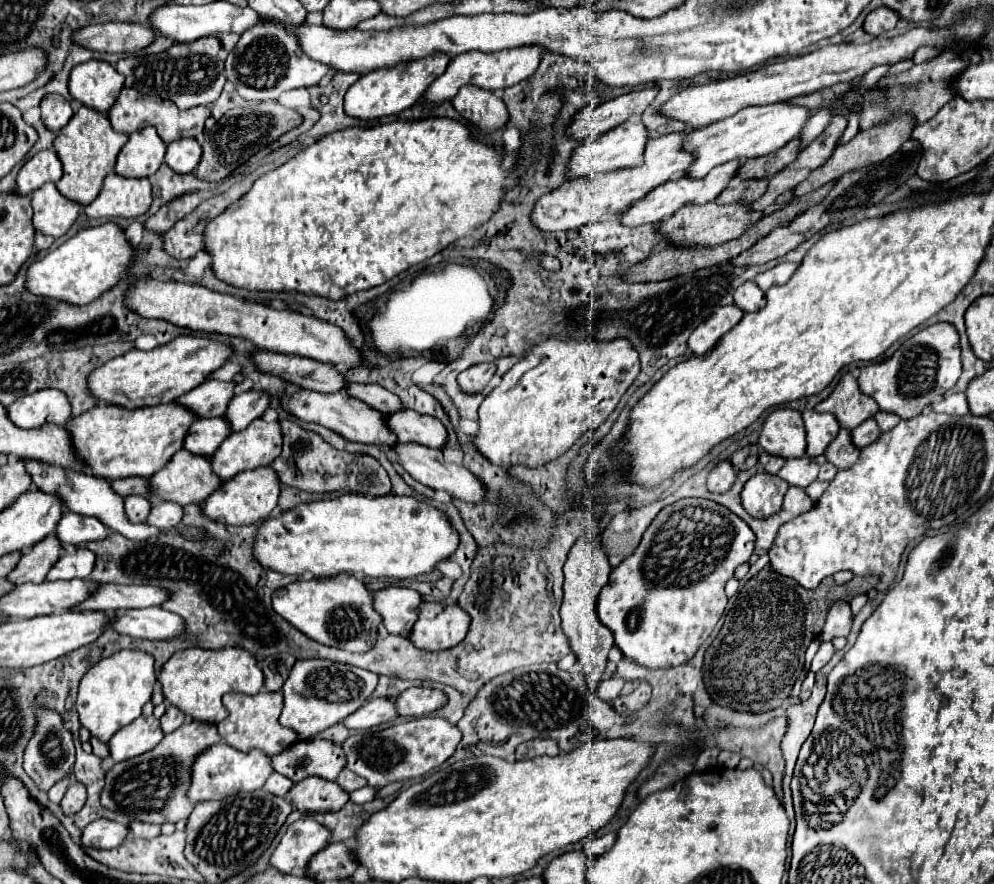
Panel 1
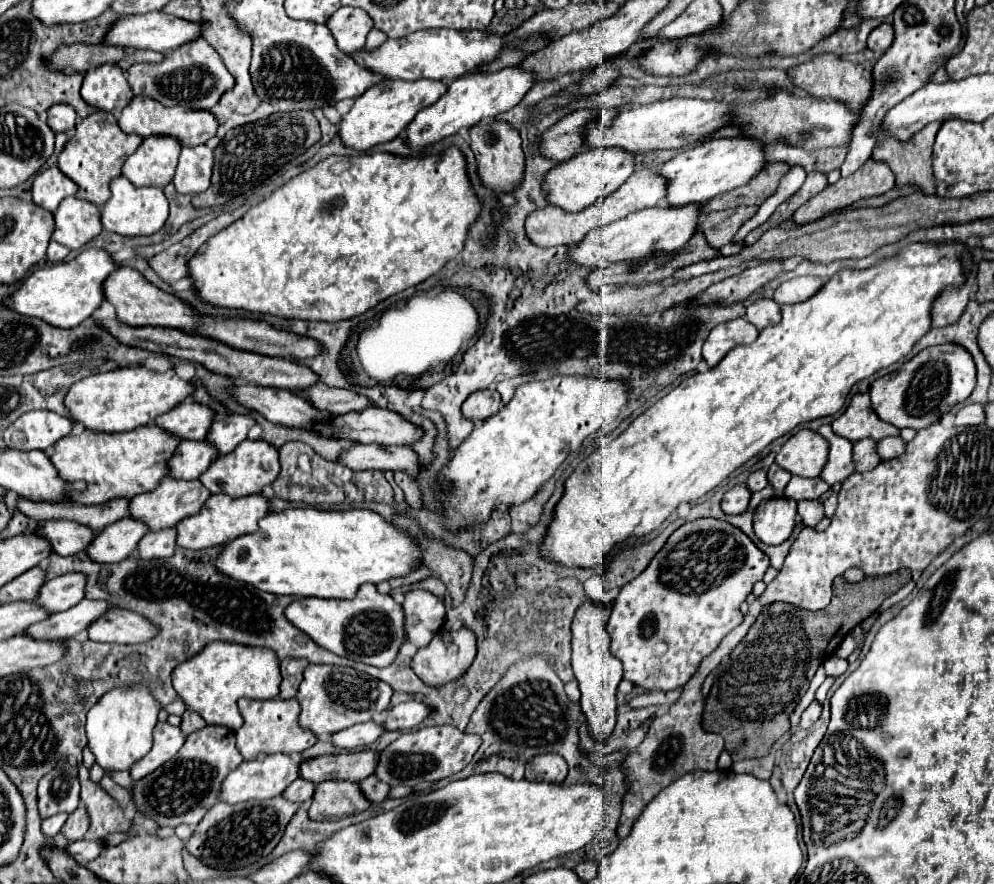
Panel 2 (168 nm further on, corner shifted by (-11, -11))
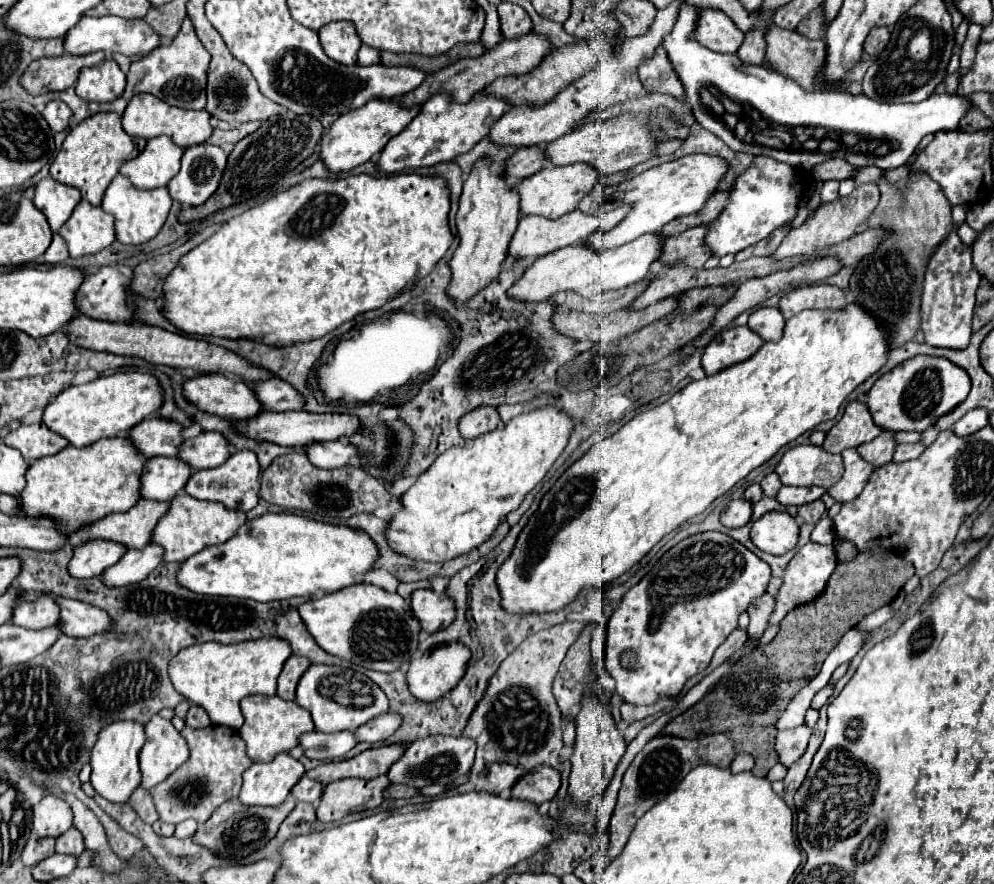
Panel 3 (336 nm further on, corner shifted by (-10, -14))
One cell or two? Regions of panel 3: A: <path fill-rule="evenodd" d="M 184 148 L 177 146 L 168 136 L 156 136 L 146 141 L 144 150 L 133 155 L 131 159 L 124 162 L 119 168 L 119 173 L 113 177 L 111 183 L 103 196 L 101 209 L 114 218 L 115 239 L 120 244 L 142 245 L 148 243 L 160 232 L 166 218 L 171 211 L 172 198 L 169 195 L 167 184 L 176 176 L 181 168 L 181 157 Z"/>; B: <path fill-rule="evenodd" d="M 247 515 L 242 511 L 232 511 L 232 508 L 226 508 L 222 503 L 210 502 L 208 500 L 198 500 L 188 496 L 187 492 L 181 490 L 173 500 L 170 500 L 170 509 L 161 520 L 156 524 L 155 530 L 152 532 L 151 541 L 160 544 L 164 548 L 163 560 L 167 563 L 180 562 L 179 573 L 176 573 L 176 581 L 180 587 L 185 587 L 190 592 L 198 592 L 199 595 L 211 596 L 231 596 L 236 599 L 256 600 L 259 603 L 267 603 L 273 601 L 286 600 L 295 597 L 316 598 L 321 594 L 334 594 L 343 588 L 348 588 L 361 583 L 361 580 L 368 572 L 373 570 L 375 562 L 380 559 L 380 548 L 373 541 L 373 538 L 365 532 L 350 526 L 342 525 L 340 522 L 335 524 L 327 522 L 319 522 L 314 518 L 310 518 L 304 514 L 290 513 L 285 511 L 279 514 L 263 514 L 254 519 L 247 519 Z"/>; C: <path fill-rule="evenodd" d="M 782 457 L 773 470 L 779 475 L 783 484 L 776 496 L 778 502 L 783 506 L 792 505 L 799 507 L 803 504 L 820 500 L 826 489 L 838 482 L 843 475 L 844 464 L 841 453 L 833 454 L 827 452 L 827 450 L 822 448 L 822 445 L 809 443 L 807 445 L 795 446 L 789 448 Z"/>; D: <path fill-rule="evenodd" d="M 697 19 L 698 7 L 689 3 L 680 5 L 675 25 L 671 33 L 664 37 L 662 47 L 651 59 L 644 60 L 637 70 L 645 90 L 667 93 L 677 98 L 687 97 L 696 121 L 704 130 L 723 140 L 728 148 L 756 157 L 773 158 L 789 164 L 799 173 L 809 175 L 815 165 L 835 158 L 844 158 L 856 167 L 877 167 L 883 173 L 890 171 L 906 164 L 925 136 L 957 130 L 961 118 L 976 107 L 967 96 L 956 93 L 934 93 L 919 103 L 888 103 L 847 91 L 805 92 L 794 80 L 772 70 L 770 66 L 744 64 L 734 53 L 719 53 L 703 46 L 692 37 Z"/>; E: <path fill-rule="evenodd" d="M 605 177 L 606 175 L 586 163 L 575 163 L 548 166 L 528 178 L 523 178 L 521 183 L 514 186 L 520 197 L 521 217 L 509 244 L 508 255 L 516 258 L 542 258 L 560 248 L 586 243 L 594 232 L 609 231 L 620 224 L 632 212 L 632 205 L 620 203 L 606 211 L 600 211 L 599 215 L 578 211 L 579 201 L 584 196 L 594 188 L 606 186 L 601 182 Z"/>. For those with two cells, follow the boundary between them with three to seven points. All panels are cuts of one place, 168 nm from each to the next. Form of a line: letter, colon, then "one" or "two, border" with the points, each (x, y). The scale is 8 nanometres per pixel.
A: two, border (119, 173), (124, 175), (137, 188), (165, 187)
B: two, border (247, 519), (231, 537), (223, 542), (210, 544), (189, 556), (181, 564)
C: two, border (783, 485), (822, 486), (825, 489)
D: two, border (662, 46), (674, 69), (675, 75), (683, 86), (683, 93), (685, 95)
E: two, border (577, 209), (560, 215), (555, 219), (538, 214), (521, 215)

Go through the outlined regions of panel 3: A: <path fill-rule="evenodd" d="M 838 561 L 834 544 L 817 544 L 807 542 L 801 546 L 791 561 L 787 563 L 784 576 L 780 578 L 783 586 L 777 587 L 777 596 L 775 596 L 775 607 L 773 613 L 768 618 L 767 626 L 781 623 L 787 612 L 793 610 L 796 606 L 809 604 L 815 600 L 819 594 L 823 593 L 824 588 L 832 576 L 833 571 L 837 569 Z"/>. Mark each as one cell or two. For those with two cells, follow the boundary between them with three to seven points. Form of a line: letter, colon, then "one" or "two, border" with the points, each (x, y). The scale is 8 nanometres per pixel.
A: one

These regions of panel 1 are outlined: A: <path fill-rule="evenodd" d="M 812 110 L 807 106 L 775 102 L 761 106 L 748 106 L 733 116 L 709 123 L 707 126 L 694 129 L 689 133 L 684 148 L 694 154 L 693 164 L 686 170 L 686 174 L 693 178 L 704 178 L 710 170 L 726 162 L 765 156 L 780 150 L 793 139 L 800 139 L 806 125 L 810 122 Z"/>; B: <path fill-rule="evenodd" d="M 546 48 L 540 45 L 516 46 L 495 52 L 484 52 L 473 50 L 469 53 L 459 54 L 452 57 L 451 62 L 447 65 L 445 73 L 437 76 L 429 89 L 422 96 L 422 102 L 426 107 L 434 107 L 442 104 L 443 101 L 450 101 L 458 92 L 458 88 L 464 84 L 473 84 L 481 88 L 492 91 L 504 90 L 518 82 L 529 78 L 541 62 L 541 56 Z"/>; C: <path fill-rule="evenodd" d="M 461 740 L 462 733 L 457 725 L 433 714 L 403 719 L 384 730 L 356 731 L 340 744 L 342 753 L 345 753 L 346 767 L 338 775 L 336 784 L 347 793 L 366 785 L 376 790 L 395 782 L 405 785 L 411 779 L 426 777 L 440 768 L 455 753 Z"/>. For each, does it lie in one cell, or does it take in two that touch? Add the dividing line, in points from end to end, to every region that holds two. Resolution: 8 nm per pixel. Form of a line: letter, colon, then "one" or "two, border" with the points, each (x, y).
A: one
B: one
C: two, border (345, 767), (359, 775), (366, 784)

